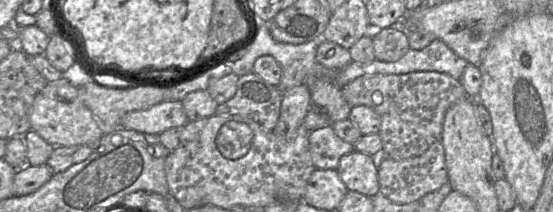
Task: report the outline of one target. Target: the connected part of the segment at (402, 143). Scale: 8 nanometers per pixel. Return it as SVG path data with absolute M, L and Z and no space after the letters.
M435 71L364 75L341 89L350 107L365 105L379 115L382 154L395 160L420 156L433 142L440 140L447 110L468 98L459 80Z

